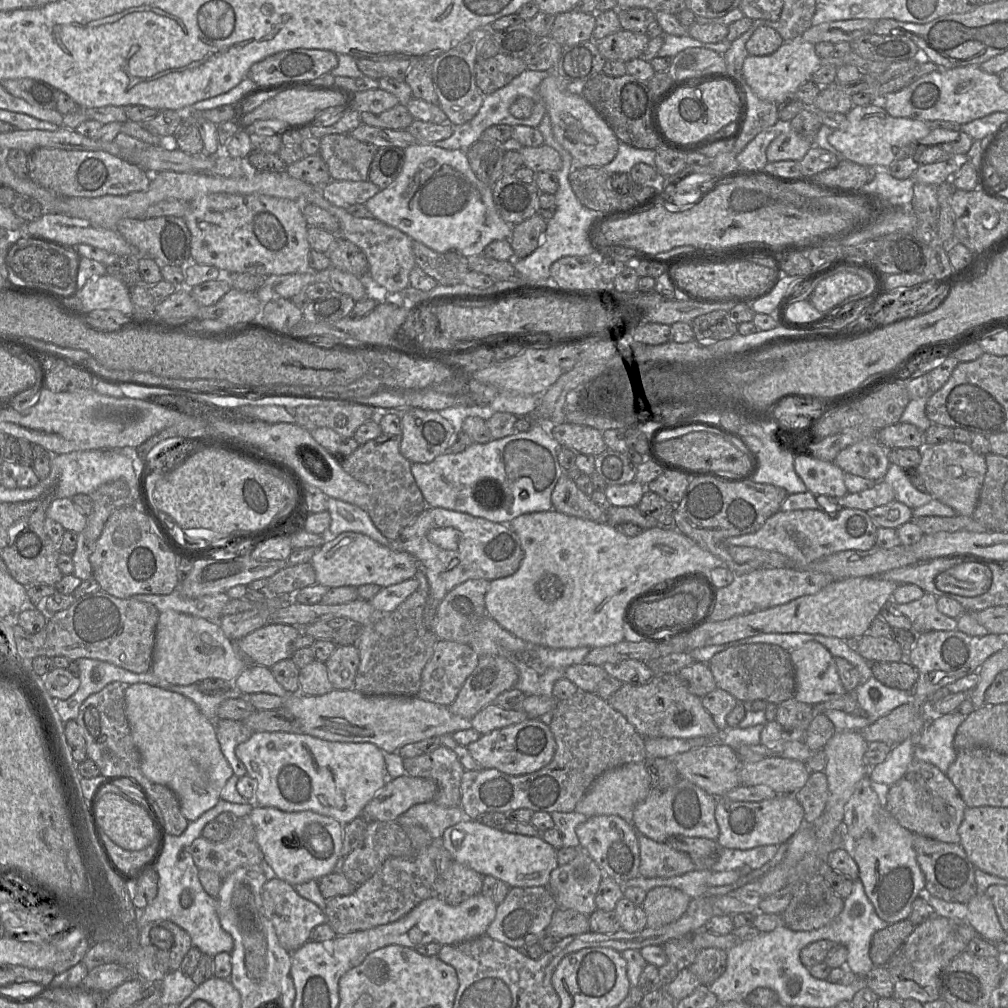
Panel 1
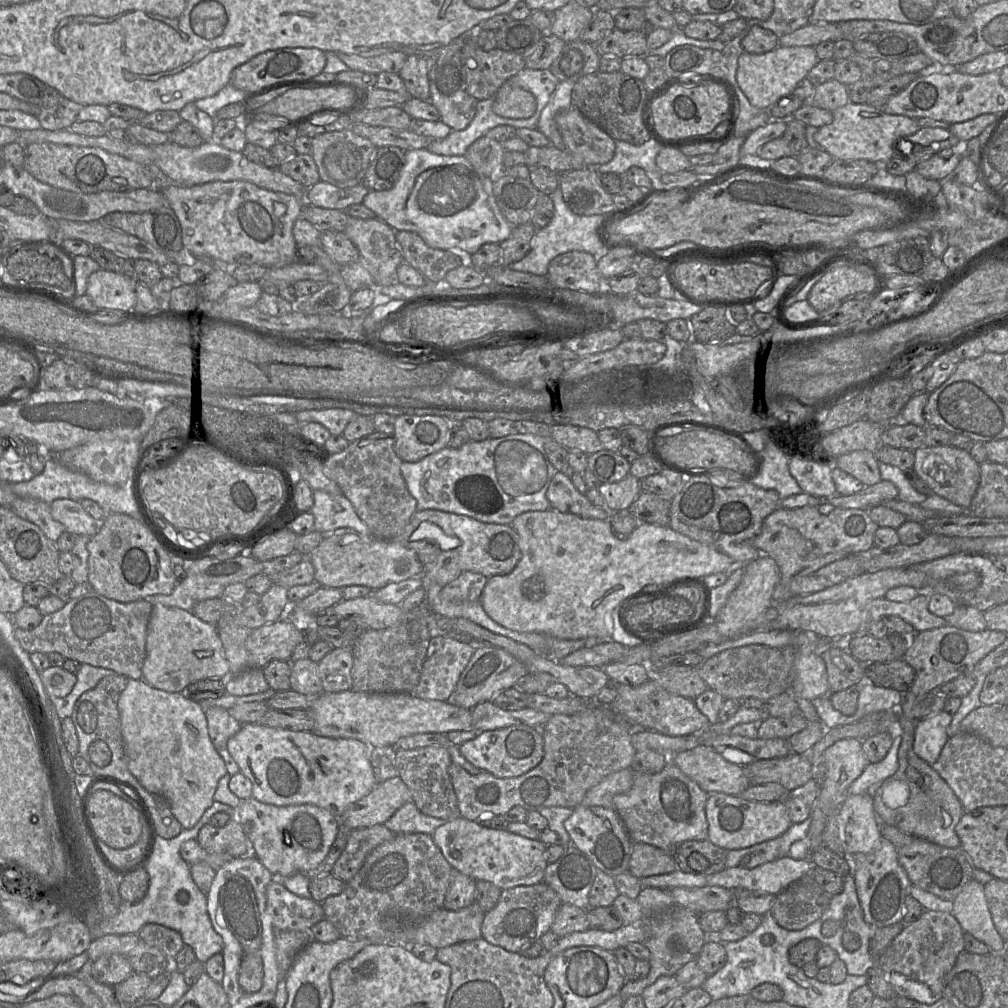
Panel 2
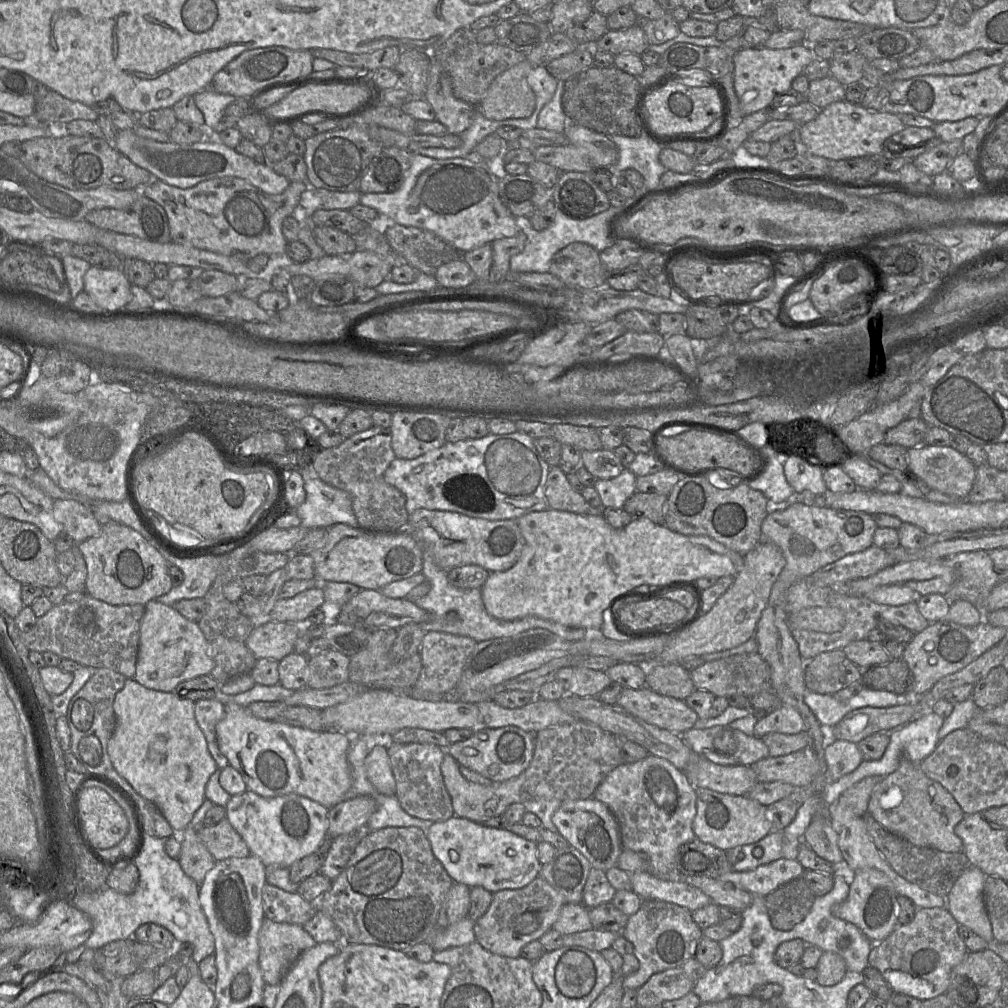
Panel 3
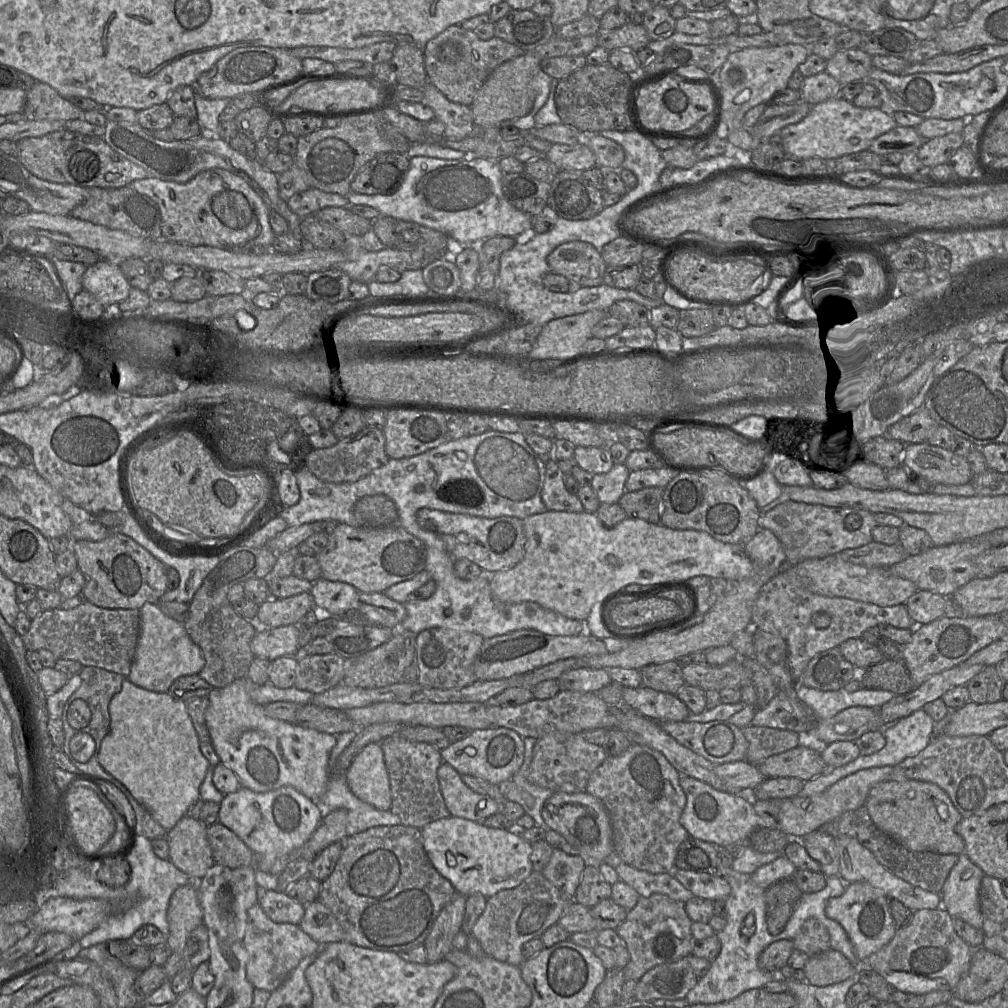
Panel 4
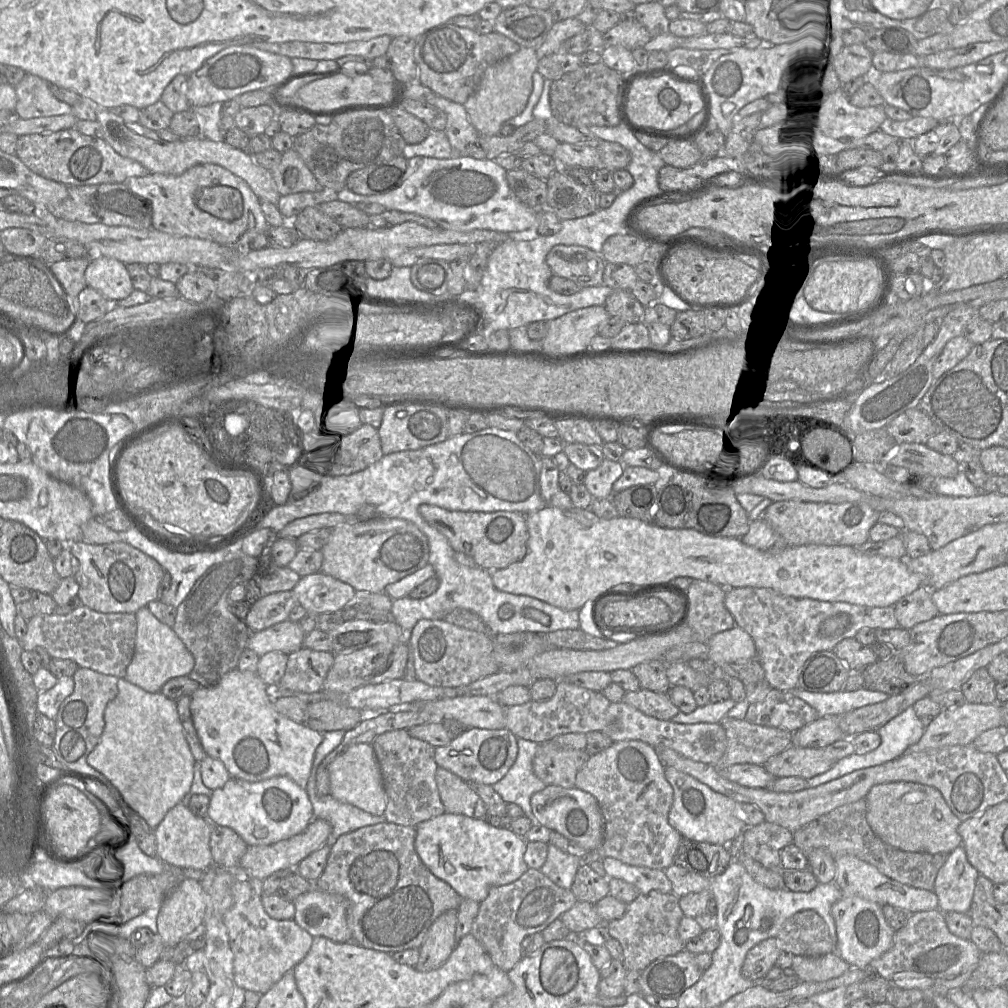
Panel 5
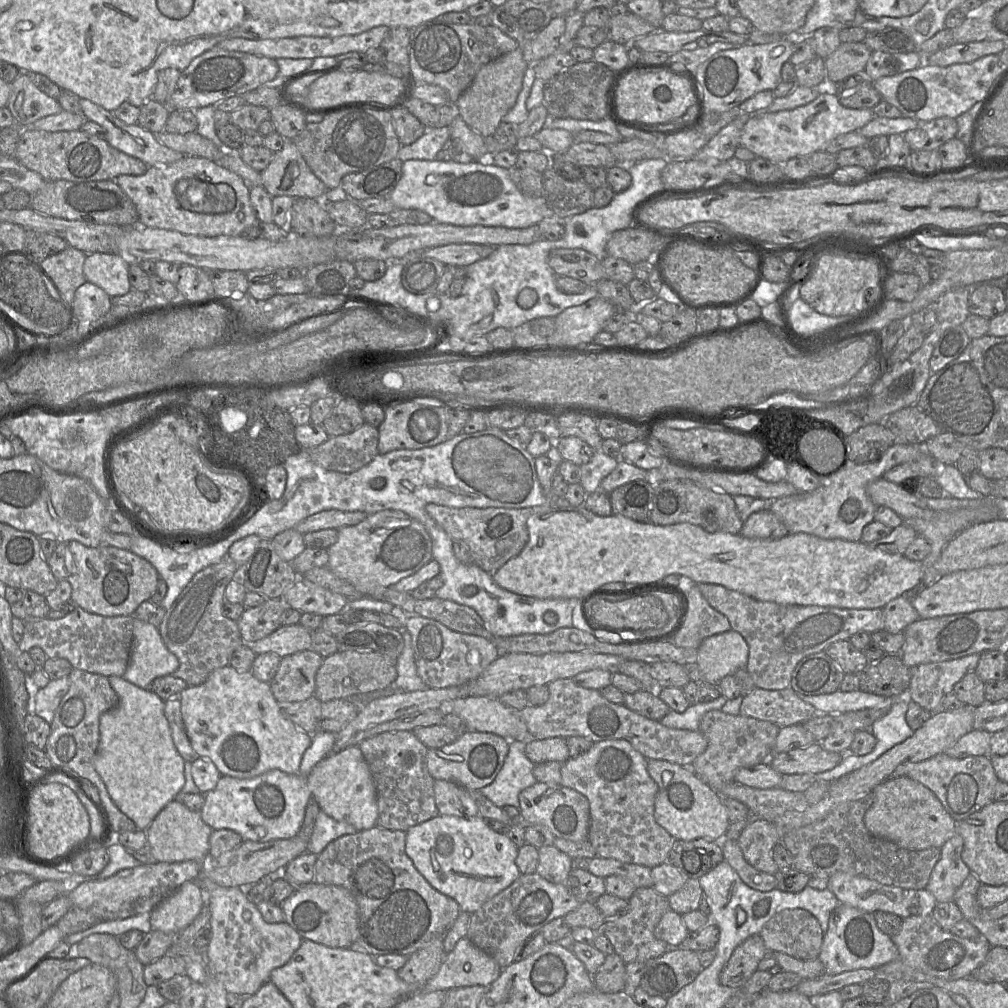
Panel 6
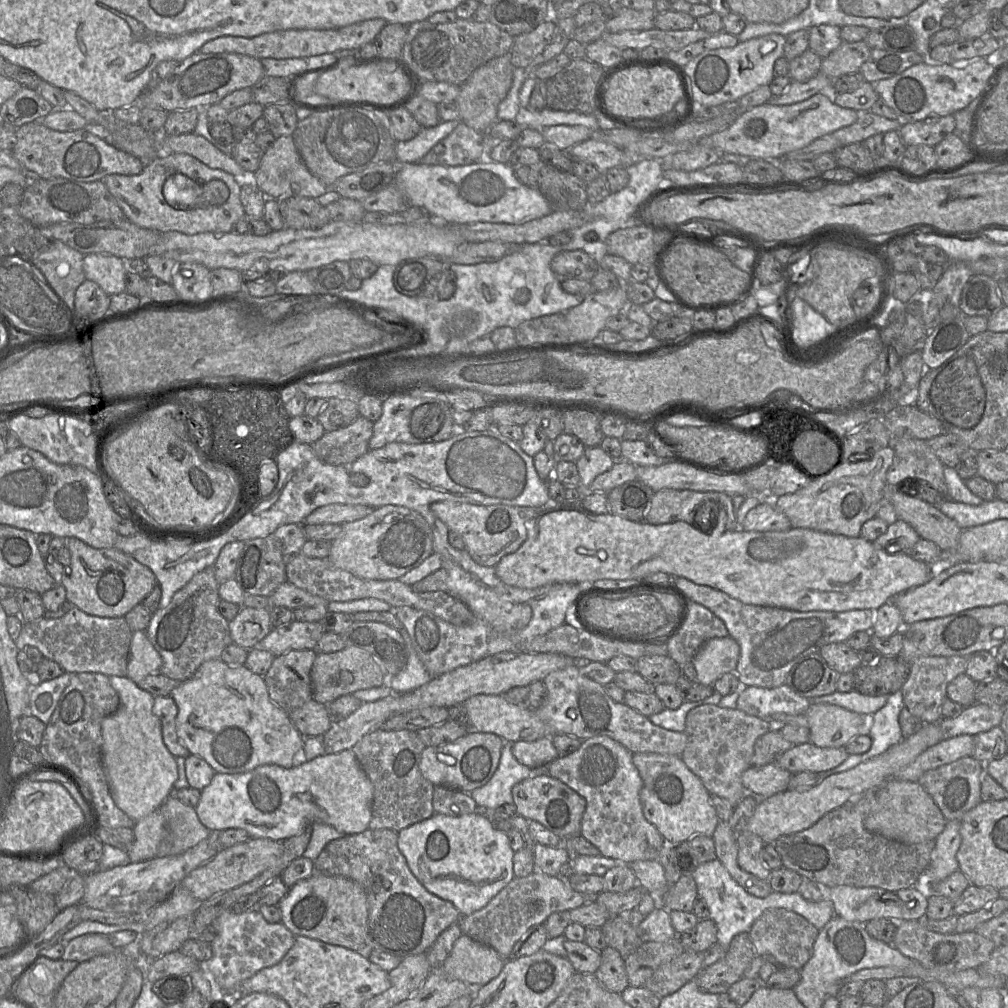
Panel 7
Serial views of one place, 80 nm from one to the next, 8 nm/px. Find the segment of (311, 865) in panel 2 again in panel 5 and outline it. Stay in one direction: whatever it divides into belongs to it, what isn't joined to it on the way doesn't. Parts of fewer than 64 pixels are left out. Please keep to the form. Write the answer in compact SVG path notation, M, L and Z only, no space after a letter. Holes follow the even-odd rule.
M285 776L249 782L231 777L223 787L213 790L207 818L213 825L227 826L238 833L248 846L271 845L301 833L315 818L306 789Z

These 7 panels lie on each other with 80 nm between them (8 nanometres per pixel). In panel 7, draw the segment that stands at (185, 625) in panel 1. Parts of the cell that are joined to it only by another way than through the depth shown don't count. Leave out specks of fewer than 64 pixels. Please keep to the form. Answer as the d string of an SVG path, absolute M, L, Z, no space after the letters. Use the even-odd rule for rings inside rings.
M145 630L133 632L127 663L127 675L136 684L151 674L161 674L162 658L149 641Z

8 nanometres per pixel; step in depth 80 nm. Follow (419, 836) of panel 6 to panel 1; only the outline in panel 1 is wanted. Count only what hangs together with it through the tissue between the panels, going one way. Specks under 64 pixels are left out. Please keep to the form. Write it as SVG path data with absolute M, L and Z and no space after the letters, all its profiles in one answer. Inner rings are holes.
M476 820L462 821L448 827L441 844L454 862L466 865L482 876L493 876L510 888L547 886L552 870L558 866L557 850L539 836L509 833Z

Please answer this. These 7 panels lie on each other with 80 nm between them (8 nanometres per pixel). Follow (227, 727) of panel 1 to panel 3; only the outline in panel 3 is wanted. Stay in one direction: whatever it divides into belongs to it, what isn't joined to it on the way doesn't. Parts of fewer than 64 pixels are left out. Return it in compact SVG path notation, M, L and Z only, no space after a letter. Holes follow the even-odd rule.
M200 699L195 702L195 719L207 741L208 750L219 769L229 765L228 759L221 753L216 739L216 725L224 717L224 704L215 699Z

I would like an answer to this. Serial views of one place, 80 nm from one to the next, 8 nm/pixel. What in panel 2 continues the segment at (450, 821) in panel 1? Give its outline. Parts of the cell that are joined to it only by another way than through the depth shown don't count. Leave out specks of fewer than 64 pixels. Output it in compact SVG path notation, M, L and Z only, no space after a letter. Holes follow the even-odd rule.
M413 802L402 805L383 823L396 834L423 833L432 835L436 828L449 820L427 816L421 813Z

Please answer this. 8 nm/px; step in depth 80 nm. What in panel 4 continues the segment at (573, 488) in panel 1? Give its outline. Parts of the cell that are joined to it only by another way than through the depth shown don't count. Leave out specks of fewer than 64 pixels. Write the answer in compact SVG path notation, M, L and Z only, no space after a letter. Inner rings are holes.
M546 461L542 500L547 510L583 512L584 507L576 494L570 493L564 485L564 473L556 461Z

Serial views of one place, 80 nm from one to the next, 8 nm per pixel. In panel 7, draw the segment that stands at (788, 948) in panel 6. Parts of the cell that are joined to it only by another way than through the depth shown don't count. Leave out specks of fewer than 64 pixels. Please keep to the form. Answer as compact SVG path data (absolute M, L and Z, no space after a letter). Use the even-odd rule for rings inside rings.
M770 908L754 921L748 934L758 956L773 956L776 963L800 970L812 956L819 931L807 919L793 911Z

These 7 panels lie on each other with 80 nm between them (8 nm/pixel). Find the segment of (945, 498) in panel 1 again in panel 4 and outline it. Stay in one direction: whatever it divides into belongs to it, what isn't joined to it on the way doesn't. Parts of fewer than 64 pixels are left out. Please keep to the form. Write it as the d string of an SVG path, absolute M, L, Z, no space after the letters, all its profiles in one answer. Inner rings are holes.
M927 442L906 444L901 466L935 484L964 485L972 479L965 457Z

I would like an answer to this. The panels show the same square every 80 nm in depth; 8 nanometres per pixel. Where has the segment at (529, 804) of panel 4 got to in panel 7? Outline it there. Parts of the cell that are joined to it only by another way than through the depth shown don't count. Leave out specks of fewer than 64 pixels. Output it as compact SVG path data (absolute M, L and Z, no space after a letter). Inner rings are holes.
M503 740L500 762L492 778L470 793L477 806L495 809L503 804L514 804L512 788L535 773L515 759L512 753L513 744L512 741Z

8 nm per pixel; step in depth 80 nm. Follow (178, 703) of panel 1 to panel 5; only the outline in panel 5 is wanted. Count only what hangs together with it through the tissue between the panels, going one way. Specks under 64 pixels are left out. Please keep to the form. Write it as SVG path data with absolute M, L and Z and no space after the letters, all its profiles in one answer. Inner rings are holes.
M124 677L118 678L117 686L118 694L107 704L104 711L103 733L94 750L88 755L87 763L110 781L126 805L150 829L156 829L170 810L189 793L196 761L185 738L176 700L169 699L160 691L147 692Z

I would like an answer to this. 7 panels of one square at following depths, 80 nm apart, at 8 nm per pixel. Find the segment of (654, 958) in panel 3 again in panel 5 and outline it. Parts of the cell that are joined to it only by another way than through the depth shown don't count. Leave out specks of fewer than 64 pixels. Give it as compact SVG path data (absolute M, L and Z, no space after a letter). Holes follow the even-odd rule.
M653 890L647 894L639 894L628 904L622 918L606 924L610 936L621 944L626 970L642 972L656 959L675 955L684 950L686 942L678 935L678 927L683 916L678 896Z

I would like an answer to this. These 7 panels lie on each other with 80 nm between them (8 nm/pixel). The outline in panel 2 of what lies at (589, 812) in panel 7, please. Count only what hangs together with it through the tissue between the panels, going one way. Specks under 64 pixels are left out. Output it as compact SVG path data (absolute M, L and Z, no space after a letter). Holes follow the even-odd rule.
M668 763L664 769L655 774L646 774L641 772L635 772L633 777L633 785L629 791L623 794L616 795L613 798L613 809L617 812L621 818L628 836L633 843L645 843L662 849L665 852L671 852L675 845L688 840L707 840L708 837L708 823L706 819L706 801L708 793L700 788L700 786L686 776L677 766L672 763Z

